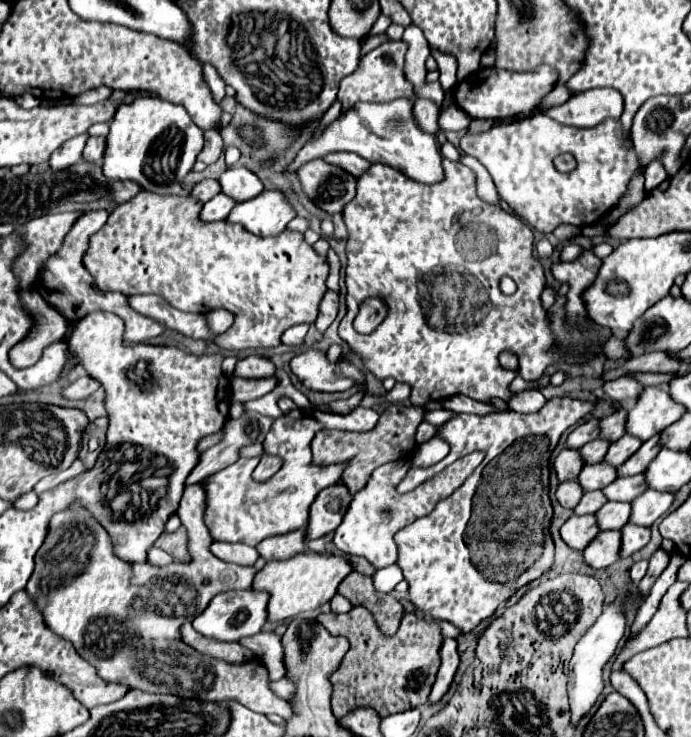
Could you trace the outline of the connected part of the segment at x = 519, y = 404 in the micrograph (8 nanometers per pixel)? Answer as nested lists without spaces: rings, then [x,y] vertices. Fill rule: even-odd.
[[[523,391],[523,393],[517,393],[507,407],[517,413],[535,413],[545,403],[547,403],[547,399],[541,395],[541,391]]]

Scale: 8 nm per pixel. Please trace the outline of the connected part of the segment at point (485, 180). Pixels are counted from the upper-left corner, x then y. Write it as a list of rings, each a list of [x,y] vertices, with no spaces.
[[[469,157],[467,161],[467,167],[471,167],[477,175],[477,193],[483,201],[489,201],[489,203],[499,203],[499,197],[497,197],[497,191],[493,189],[493,181],[491,177],[487,175],[487,169],[473,157]]]

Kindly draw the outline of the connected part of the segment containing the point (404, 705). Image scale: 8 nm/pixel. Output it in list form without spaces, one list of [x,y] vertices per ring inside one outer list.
[[[353,607],[349,613],[341,615],[321,613],[319,617],[325,617],[325,629],[331,635],[343,635],[351,643],[341,665],[329,677],[333,685],[331,707],[337,719],[357,707],[371,707],[381,717],[387,717],[427,703],[431,685],[441,665],[439,649],[443,635],[437,621],[427,621],[417,613],[407,613],[401,619],[397,633],[387,637],[379,631],[373,615],[365,607]]]

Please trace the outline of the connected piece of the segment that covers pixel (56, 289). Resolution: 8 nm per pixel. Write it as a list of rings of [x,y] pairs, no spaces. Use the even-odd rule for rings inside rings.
[[[87,211],[85,215],[81,215],[81,221],[77,221],[77,225],[73,225],[73,229],[67,233],[59,253],[53,255],[45,263],[45,267],[41,269],[39,281],[35,283],[35,289],[67,321],[77,321],[77,319],[85,317],[85,313],[91,313],[91,311],[111,311],[111,313],[119,315],[125,321],[125,335],[123,335],[123,339],[127,343],[141,343],[141,341],[147,341],[151,337],[161,335],[165,331],[165,325],[155,321],[155,319],[151,319],[151,317],[145,317],[145,315],[137,313],[135,309],[131,309],[129,307],[129,295],[115,293],[115,291],[105,291],[103,293],[95,285],[95,279],[91,277],[91,273],[83,265],[83,255],[85,255],[85,251],[89,247],[89,237],[93,233],[97,233],[105,225],[107,217],[109,217],[107,211]]]

